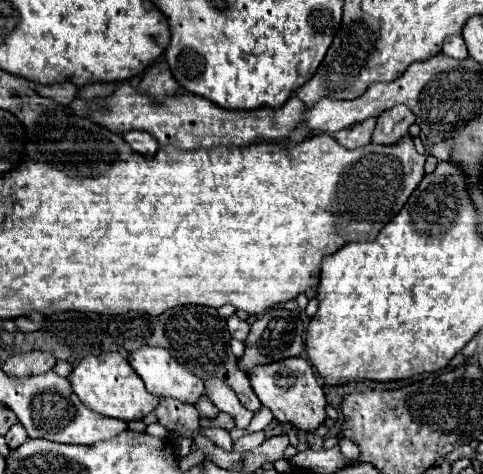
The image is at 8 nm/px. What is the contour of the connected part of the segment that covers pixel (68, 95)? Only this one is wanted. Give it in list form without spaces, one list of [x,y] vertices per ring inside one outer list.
[[[63,82],[63,84],[51,84],[51,86],[35,86],[37,94],[53,98],[59,104],[71,104],[71,100],[77,96],[77,86],[71,82]]]

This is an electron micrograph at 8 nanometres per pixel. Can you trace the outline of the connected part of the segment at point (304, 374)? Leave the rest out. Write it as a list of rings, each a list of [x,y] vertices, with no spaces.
[[[289,358],[281,360],[277,364],[267,364],[261,368],[255,368],[249,374],[251,386],[255,394],[259,396],[261,404],[271,410],[273,418],[277,422],[289,422],[293,428],[303,432],[315,432],[327,418],[325,414],[325,394],[321,384],[317,382],[317,376],[311,368],[311,364],[303,358]]]

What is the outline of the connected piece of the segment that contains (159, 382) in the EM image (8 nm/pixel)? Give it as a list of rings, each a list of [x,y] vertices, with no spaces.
[[[139,348],[129,354],[129,364],[155,396],[195,404],[205,394],[203,380],[185,370],[165,348]]]

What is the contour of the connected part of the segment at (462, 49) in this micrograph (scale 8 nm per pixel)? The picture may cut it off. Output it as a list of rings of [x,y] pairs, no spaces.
[[[461,34],[447,36],[445,42],[443,42],[443,54],[451,56],[451,58],[457,58],[457,60],[463,60],[467,56],[467,46],[465,46],[463,36]]]

